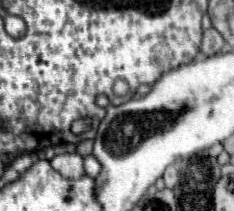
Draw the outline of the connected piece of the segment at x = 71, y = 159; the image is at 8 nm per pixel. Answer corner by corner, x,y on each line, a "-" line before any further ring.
70,152
70,154
58,154
50,160
52,168
58,170
64,178
70,178
70,180
76,180
76,178
82,178
84,176
84,160
76,154
76,152

